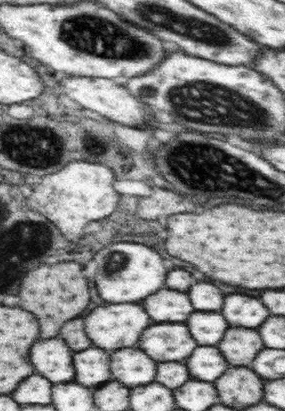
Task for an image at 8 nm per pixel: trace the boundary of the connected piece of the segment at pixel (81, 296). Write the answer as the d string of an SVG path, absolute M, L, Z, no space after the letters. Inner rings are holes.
M63 262L63 264L41 264L37 270L31 270L21 284L21 294L19 294L21 302L19 306L23 308L39 308L39 310L29 310L33 314L37 314L39 322L51 322L51 324L41 324L41 338L57 338L61 328L65 326L65 322L81 316L89 302L91 302L91 288L89 288L89 280L83 274L83 266L79 262ZM61 276L63 282L67 278L67 288L63 284L63 292L51 292L51 290L61 290ZM59 322L59 324L53 324Z

